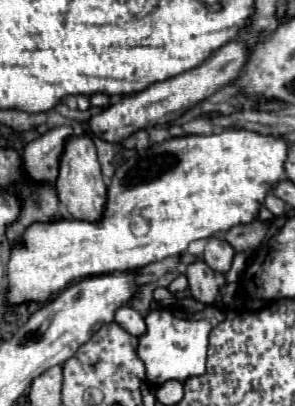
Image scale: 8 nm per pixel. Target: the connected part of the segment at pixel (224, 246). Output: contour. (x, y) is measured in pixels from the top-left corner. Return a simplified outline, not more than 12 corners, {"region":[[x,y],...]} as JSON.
{"region":[[213,236],[207,240],[203,260],[225,272],[235,256],[229,242]]}

